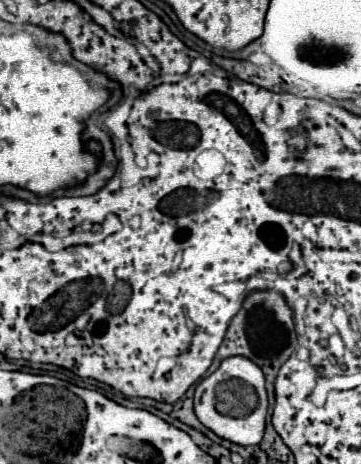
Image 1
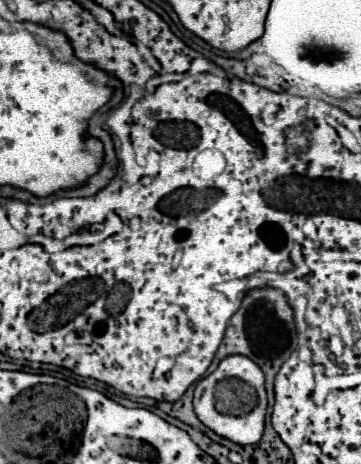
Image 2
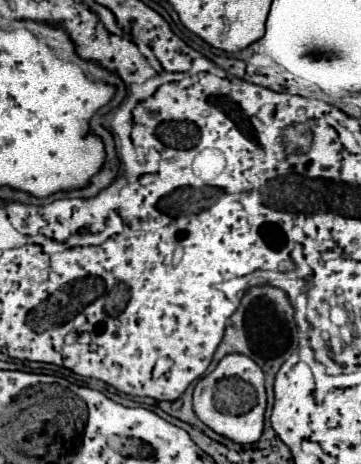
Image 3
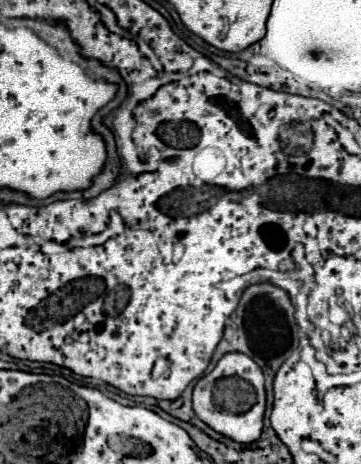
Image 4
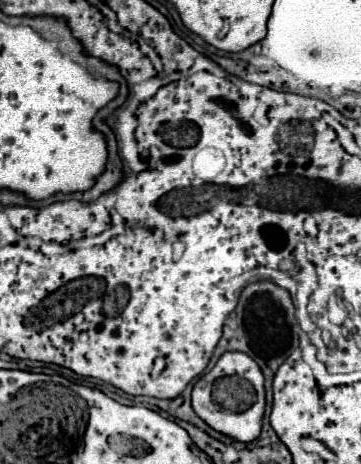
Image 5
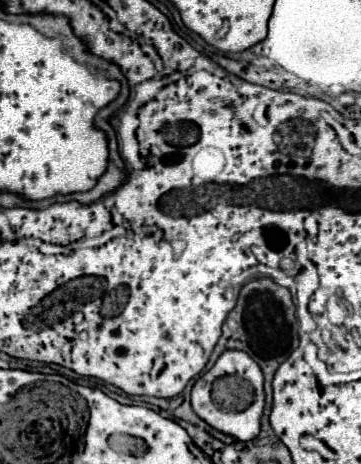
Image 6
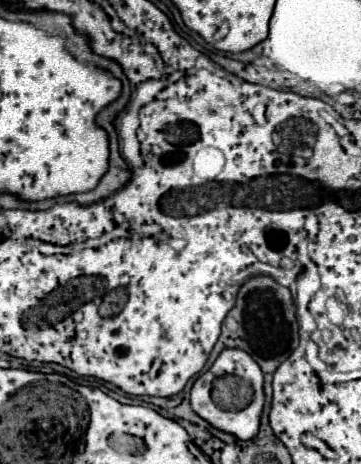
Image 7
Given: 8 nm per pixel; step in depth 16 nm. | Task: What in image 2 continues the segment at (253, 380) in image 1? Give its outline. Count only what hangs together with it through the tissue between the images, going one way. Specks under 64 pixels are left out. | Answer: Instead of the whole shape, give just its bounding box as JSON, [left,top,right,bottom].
[194,356,266,444]

